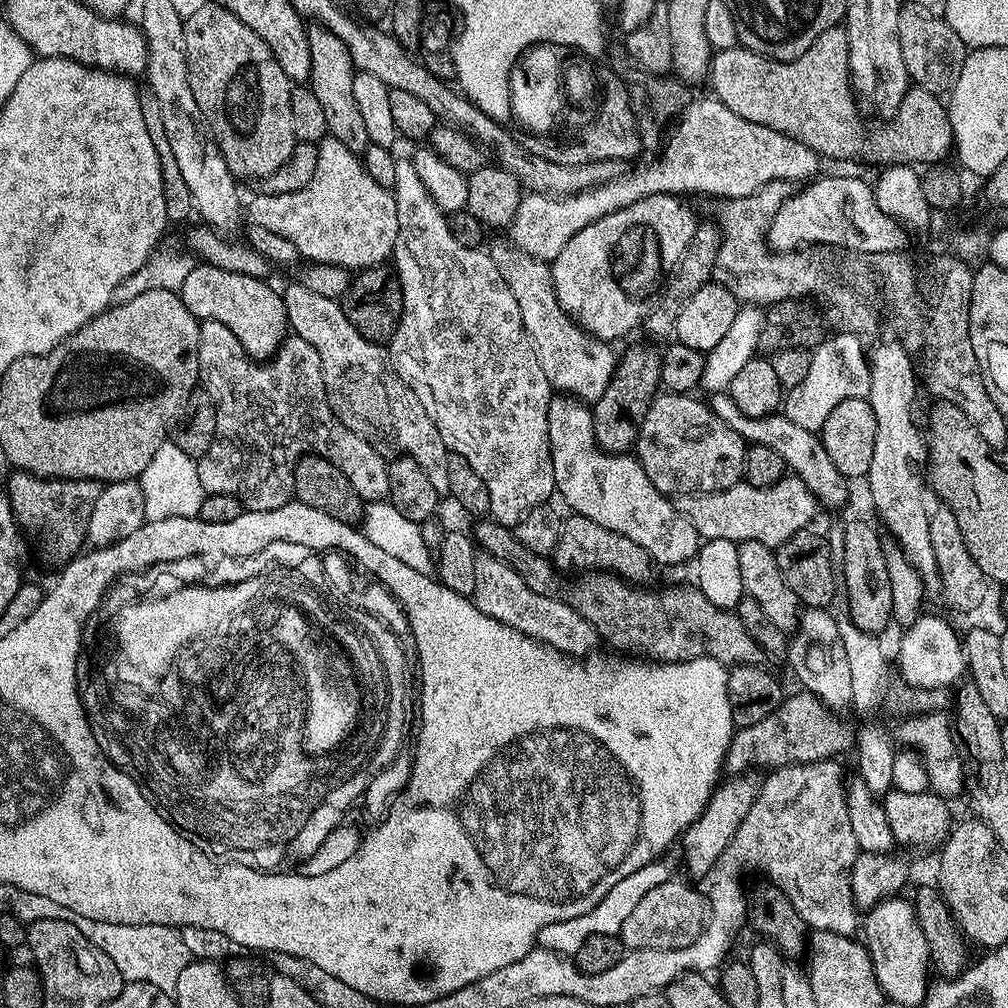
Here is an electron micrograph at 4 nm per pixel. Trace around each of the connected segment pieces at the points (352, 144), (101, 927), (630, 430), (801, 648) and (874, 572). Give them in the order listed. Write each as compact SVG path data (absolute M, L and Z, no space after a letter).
M313 23L308 30L308 41L310 42L310 74L307 83L312 92L326 110L326 126L328 135L338 138L342 146L357 154L364 153L370 143L366 134L362 114L358 111L358 105L354 99L354 78L356 67L352 65L350 50L346 50L346 42L338 38L330 29L323 28L321 24Z
M71 914L70 919L94 946L101 948L118 966L121 977L125 981L137 980L143 984L153 984L162 991L175 993L178 974L186 970L190 957L186 942L182 942L180 929L170 926L147 924L146 926L126 926L125 924L111 924L110 922L94 922L94 918L82 918L82 914Z
M636 344L621 353L615 374L591 407L595 440L604 452L623 455L635 447L640 422L661 387L660 362L661 353L646 344Z
M804 608L798 617L798 627L788 640L786 664L792 667L803 691L814 694L826 707L833 710L852 708L850 662L846 659L846 646L838 634L837 617L823 608Z
M852 520L849 524L843 525L843 544L842 554L838 558L838 564L844 567L842 570L842 592L848 595L848 612L847 619L854 622L854 626L858 626L858 630L863 632L871 632L873 634L883 633L883 628L887 624L893 623L892 618L892 595L890 594L890 574L886 570L886 547L880 541L880 536L876 533L877 525L871 524L868 520Z

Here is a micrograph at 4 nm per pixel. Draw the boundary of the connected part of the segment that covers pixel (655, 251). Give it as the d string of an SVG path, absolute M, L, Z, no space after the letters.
M663 192L653 196L643 196L625 208L607 212L602 218L590 222L562 249L562 254L550 262L552 269L552 285L558 302L569 316L580 327L605 342L617 342L627 332L639 329L648 315L652 313L662 289L666 284L664 263L667 260L678 262L690 242L694 238L698 217L692 213L687 199L676 194Z

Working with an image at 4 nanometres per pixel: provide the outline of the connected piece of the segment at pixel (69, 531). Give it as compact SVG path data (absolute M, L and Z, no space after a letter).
M12 470L6 481L6 495L12 504L12 512L21 529L37 528L40 531L40 548L44 556L55 566L63 566L85 547L88 535L88 519L94 510L94 502L98 502L98 494L102 487L99 480L47 480L45 476L35 476L29 472Z

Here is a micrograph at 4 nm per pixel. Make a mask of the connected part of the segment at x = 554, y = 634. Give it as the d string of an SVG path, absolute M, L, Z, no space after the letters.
M485 552L479 553L475 560L472 601L488 617L526 633L532 640L561 655L584 658L596 644L599 645L600 639L593 626L565 599L535 593L508 564Z

